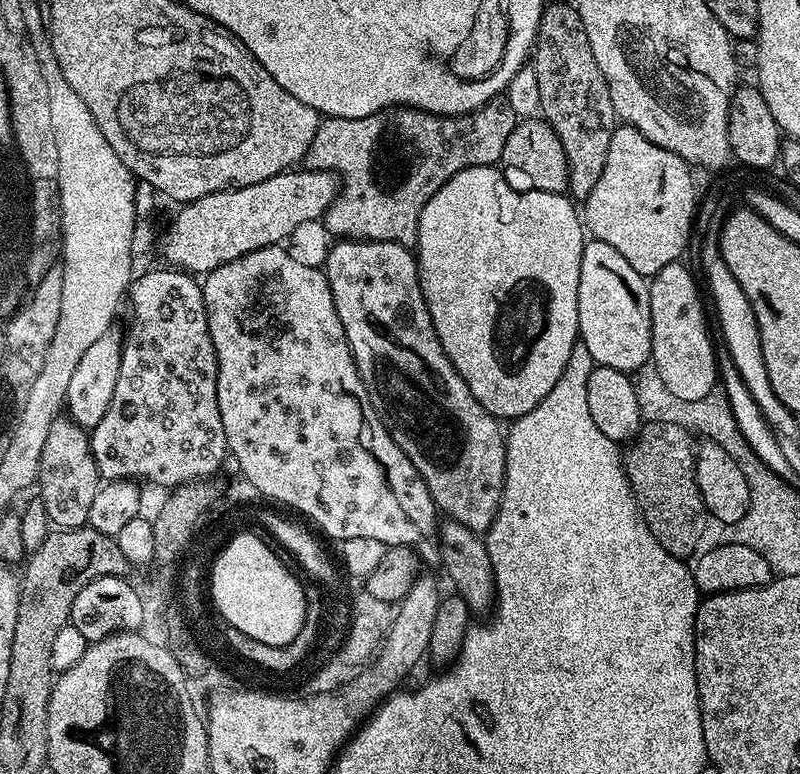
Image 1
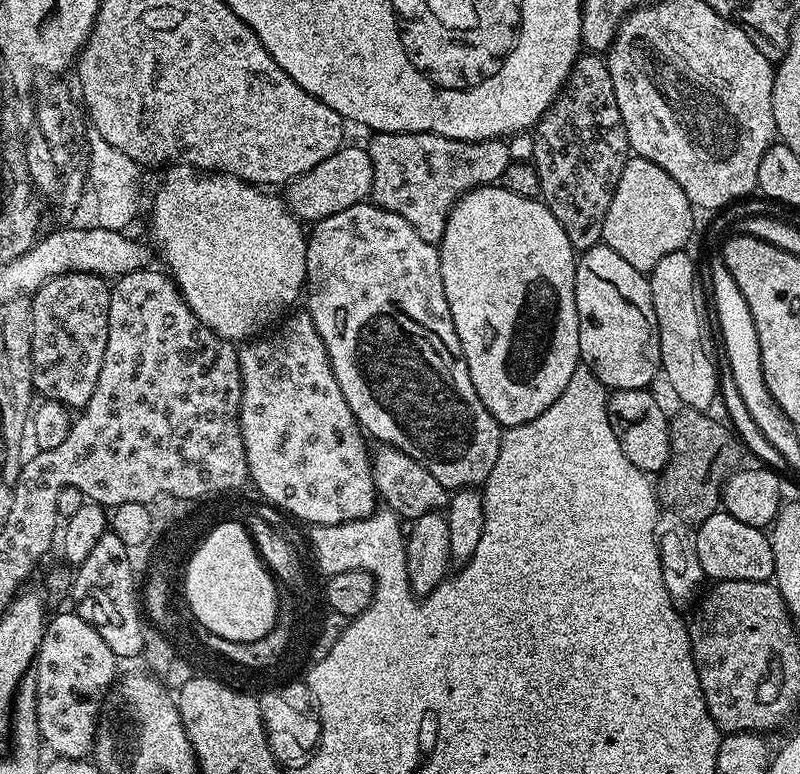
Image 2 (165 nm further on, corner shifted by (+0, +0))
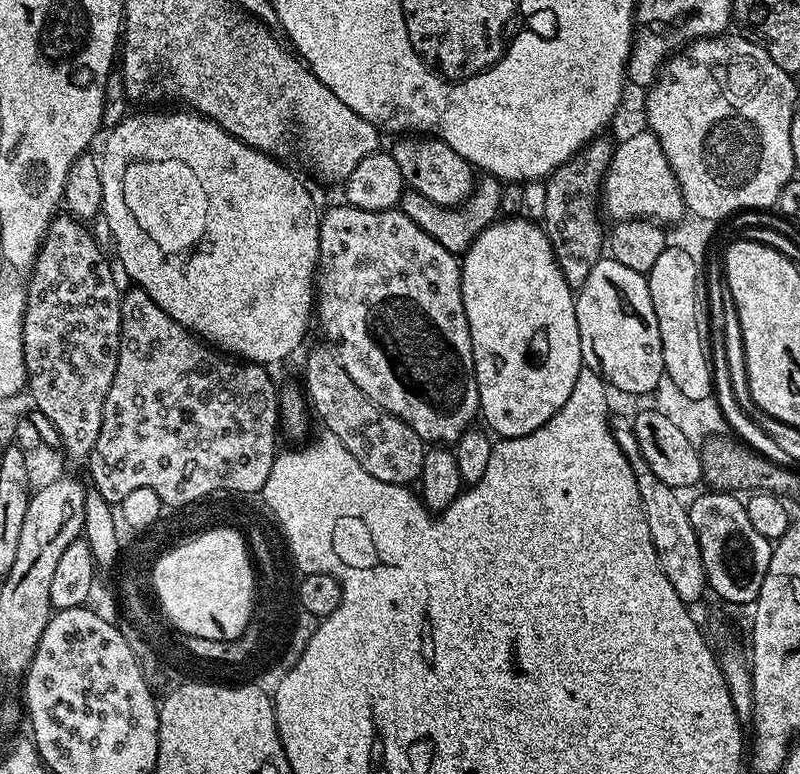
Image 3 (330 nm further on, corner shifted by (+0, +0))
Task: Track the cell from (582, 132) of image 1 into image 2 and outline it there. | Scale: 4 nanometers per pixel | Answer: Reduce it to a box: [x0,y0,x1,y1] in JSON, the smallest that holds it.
[530,54,630,253]

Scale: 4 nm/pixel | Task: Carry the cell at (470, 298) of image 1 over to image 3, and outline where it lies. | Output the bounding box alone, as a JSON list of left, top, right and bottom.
[460,218,582,437]

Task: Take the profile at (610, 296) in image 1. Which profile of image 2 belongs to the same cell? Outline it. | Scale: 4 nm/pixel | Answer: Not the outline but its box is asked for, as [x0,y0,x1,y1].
[576,242,660,390]

